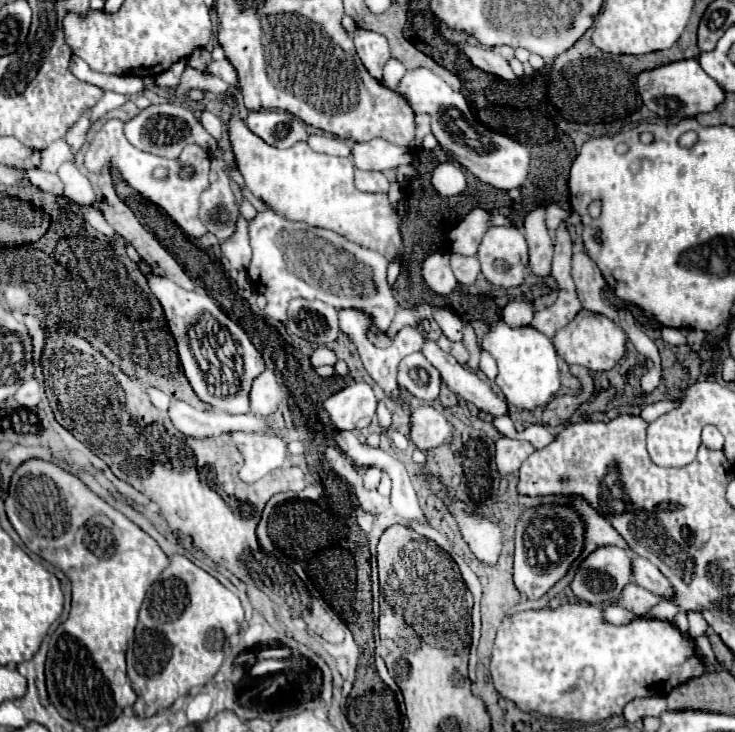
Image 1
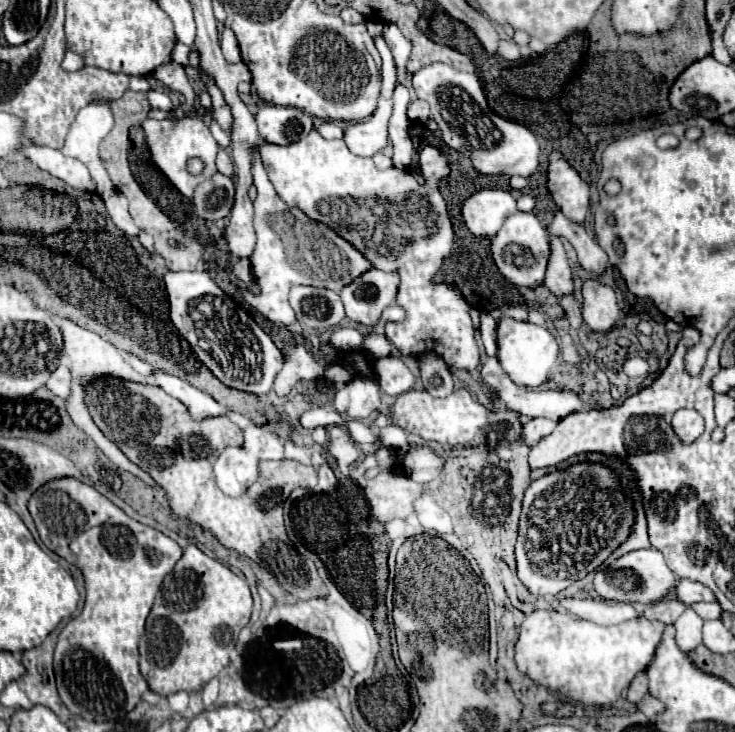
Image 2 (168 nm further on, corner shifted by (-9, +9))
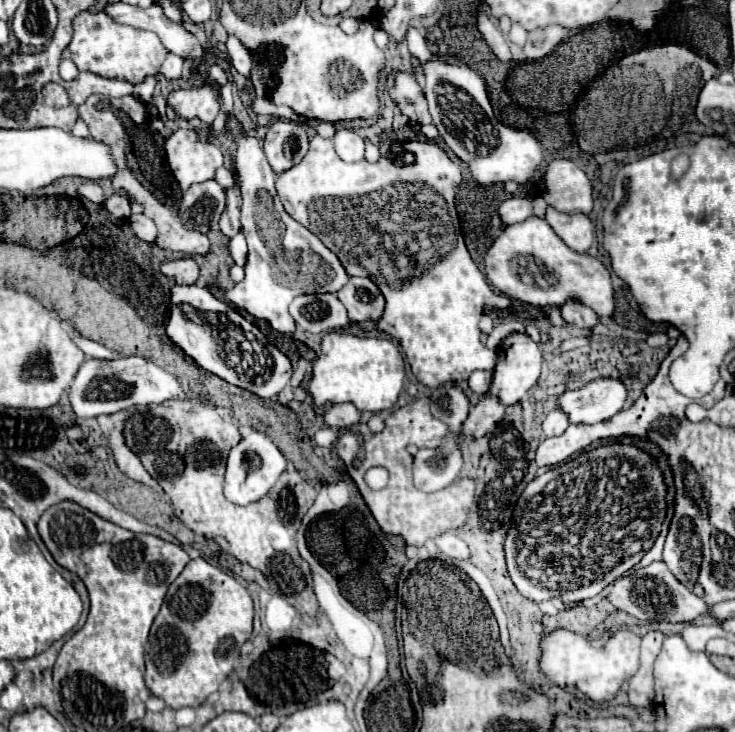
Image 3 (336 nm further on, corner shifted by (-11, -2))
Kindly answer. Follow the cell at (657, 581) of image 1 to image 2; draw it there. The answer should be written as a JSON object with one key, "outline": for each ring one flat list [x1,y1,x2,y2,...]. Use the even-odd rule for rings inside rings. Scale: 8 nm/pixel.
{"outline":[[679,578,677,582,677,598,685,604,695,604,695,602,717,602,715,594,699,584,699,582,691,582,691,580,685,580,685,578]]}

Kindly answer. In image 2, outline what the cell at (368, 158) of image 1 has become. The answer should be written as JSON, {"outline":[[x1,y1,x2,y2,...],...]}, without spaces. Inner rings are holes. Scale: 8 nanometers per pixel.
{"outline":[[375,36,375,46,383,58,383,88,379,94,377,112,369,120,355,122,345,128,343,140,347,148,357,156,373,156,387,146,387,122,393,106,393,88,395,88,395,66,391,50,387,48,381,36]]}

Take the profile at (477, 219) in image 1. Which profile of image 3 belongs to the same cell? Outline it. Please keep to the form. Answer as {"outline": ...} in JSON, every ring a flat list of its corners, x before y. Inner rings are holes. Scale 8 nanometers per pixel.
{"outline":[[511,197,511,199,505,199,499,205,499,219,501,219,503,225,521,223,521,221,529,219,531,215,533,215,533,211,531,211,531,199]]}

